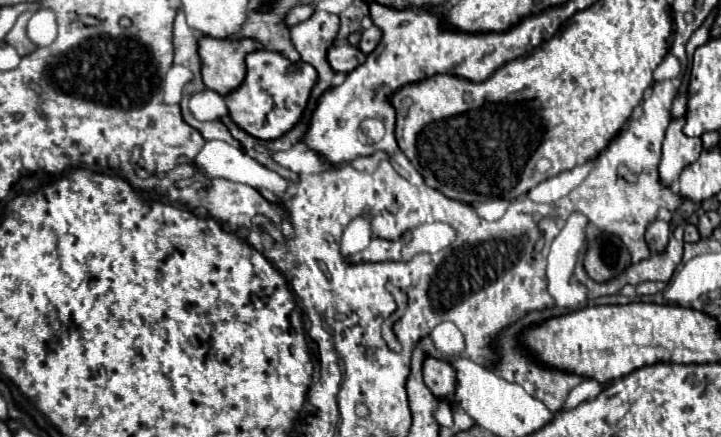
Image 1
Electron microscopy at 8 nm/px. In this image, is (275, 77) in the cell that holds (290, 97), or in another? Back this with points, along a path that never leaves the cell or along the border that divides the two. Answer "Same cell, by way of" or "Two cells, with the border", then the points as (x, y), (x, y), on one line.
Same cell, by way of (292, 95)

